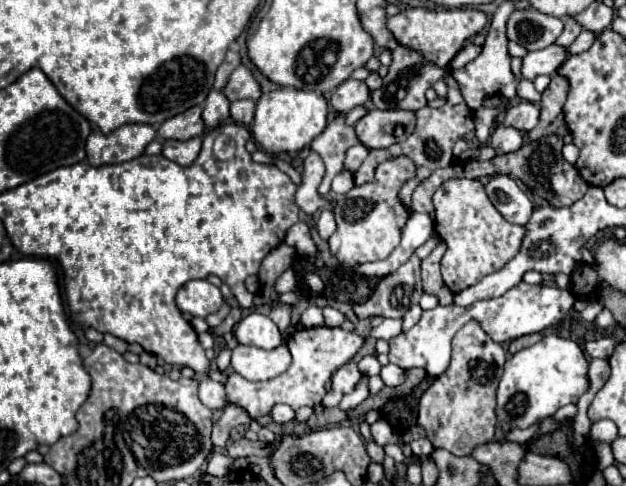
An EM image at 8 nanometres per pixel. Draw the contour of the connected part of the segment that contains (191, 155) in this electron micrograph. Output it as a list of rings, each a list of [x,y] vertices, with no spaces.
[[[199,136],[187,140],[187,142],[167,140],[163,144],[163,156],[177,162],[179,166],[191,166],[195,162],[195,158],[199,156],[199,150],[201,150],[201,138]]]

